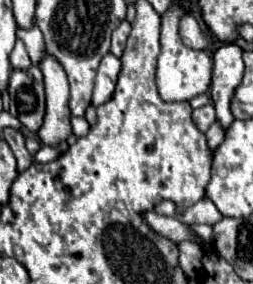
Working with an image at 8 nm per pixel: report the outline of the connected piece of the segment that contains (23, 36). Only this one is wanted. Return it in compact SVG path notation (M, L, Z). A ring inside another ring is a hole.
M33 25L31 29L21 29L21 27L17 27L17 37L25 43L25 47L27 47L27 51L29 51L29 57L31 57L33 63L37 65L37 63L43 59L43 55L45 55L45 51L43 51L45 41L43 41L43 35L41 35L39 27L37 27L37 25Z

